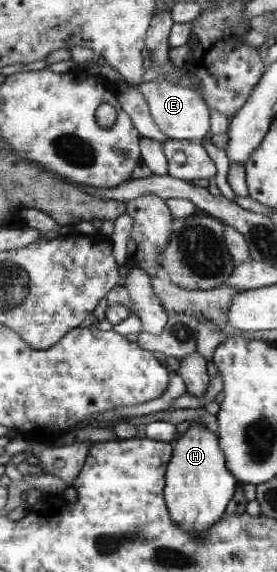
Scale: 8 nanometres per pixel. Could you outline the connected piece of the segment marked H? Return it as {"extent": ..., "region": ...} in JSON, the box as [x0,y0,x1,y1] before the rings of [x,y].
{"extent":[166,422,237,535],"region":[[[192,422],[181,439],[174,442],[173,457],[167,466],[166,505],[170,509],[171,520],[179,526],[179,530],[190,535],[198,535],[219,523],[237,489],[233,473],[225,467],[226,457],[223,457],[224,452],[215,434],[204,423]]]}

